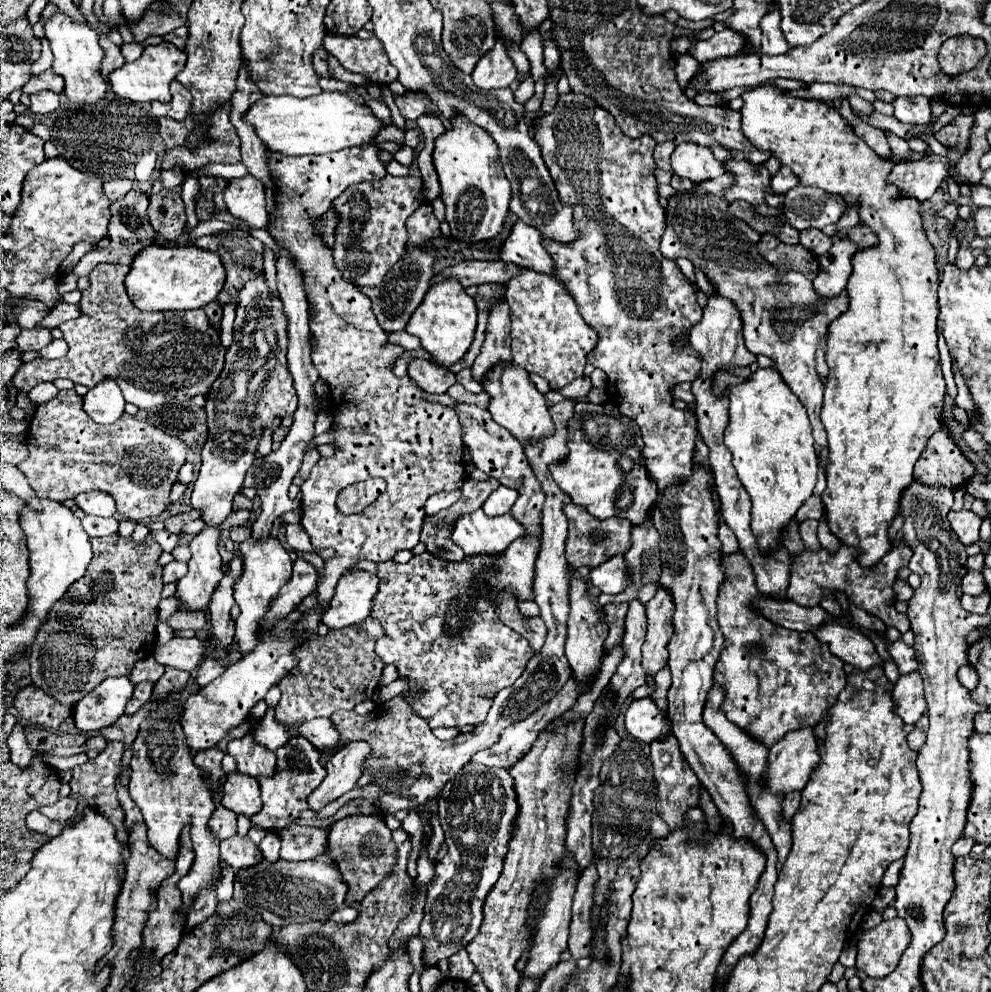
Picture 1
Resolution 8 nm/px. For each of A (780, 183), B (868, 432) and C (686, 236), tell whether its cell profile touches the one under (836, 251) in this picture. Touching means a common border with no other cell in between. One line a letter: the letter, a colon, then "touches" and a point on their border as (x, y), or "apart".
A: apart
B: touches (851, 269)
C: touches (820, 296)

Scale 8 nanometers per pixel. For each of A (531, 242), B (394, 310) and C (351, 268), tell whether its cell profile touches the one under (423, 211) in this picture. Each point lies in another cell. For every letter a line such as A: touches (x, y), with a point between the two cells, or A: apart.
A: apart
B: touches (414, 250)
C: touches (406, 227)

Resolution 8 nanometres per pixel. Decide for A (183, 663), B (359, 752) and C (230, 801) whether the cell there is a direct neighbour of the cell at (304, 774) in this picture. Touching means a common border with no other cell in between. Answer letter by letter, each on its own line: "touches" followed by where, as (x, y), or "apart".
A: apart
B: touches (316, 787)
C: touches (260, 796)

